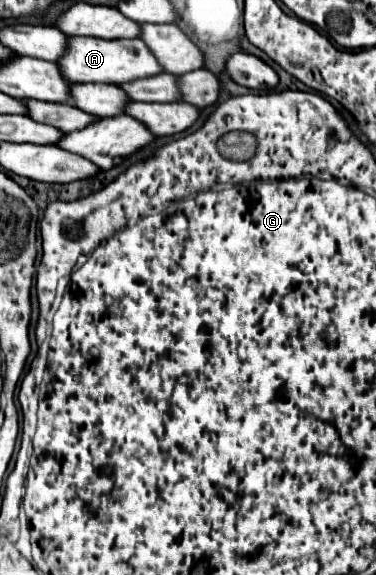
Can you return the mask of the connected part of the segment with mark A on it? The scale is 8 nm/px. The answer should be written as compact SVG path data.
M69 37L65 57L59 59L61 73L71 83L109 83L123 85L131 79L145 79L163 73L163 67L155 63L155 55L147 51L141 39L95 39L95 37Z

